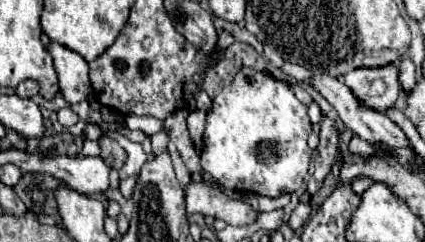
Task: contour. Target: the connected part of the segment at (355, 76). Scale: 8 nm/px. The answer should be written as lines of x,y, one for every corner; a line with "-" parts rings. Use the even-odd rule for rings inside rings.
393,63
375,67
375,69
353,69
345,77
345,85
371,109
385,111
387,107
393,107
401,85
397,81
397,67

